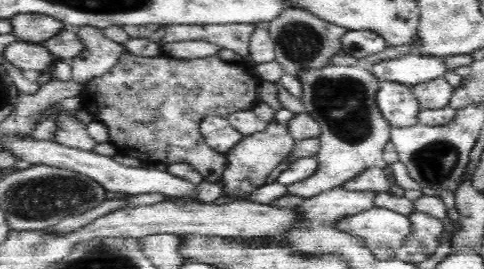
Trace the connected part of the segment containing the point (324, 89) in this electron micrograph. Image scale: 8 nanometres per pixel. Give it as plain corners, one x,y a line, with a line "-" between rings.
332,63
322,67
322,69
308,69
298,75
298,79
303,85
303,97
307,114
312,117
319,125
322,131
317,138
320,141
320,151
316,153
316,162
318,162
318,171
306,179
288,185
288,194
301,198
312,198
320,193
341,186
360,175
370,168
384,168
387,164
383,159
384,147
390,143
390,122
384,119
376,103
376,94
380,81
376,75
366,69
361,69
353,65
334,65

